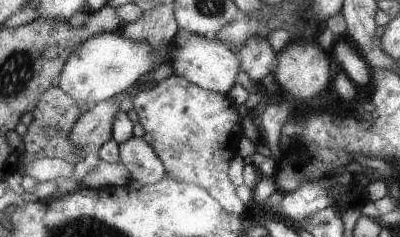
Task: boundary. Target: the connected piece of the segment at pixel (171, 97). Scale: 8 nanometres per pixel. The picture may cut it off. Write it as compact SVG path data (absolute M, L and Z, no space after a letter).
M172 76L138 92L133 100L138 124L144 126L148 144L162 159L167 174L192 183L213 195L227 211L242 214L246 205L236 194L230 163L238 154L242 116L229 95L196 86L183 76Z

